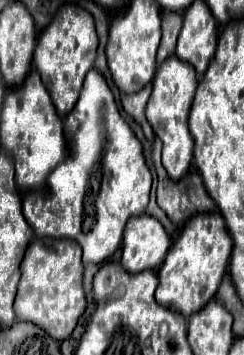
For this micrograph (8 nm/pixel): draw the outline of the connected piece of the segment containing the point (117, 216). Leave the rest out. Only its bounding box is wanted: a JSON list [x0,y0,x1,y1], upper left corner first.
[24,68,152,264]

